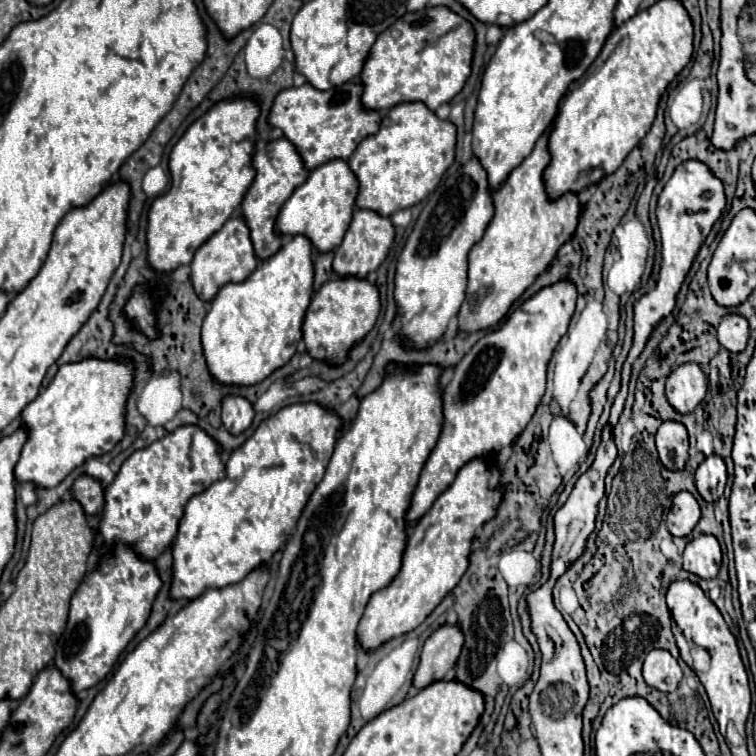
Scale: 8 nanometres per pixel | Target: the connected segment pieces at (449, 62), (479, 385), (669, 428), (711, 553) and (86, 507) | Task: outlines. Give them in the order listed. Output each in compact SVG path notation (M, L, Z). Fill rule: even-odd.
M423 9L405 13L387 27L369 51L359 81L363 85L361 103L369 111L389 109L405 101L421 101L431 111L451 101L471 73L475 31L449 9Z
M559 281L555 285L541 289L531 299L527 299L519 309L515 309L511 313L511 317L499 329L495 329L495 331L487 333L483 339L479 339L475 343L475 347L467 353L467 357L463 357L463 361L459 365L455 365L453 379L443 389L441 435L421 471L411 505L405 513L407 525L415 525L431 509L433 501L453 483L457 471L465 463L469 463L477 457L497 455L503 447L509 447L519 433L523 433L523 429L531 421L531 417L545 393L547 363L549 363L559 339L567 333L569 321L575 311L575 301L577 301L577 293L575 293L575 285L571 285L571 281Z
M663 421L657 429L657 449L661 463L671 471L679 471L687 461L687 429L679 421Z
M713 535L693 537L683 551L683 567L703 579L713 579L719 573L721 547Z
M81 475L73 487L71 487L71 493L73 497L81 503L85 515L93 517L101 511L103 507L103 487L99 485L99 481L87 477L87 475Z

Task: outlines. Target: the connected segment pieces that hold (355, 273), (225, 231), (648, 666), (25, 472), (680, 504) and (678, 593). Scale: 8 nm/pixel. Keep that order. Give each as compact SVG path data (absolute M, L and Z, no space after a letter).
M355 209L351 225L345 233L343 243L335 249L335 259L333 259L333 271L339 277L359 277L365 279L371 271L375 271L383 259L389 253L389 247L393 243L395 231L393 225L387 217L377 215L375 211L365 211L365 209Z
M231 217L215 235L203 243L191 261L191 283L201 301L211 301L227 283L245 281L257 267L257 257L249 237L249 229L241 217Z
M653 649L645 657L643 677L645 677L647 685L651 685L663 693L673 693L683 677L683 673L681 673L677 659L669 651Z
M79 361L75 365L61 365L55 379L21 411L27 441L15 465L15 479L51 489L89 457L109 453L123 437L125 399L131 385L133 367L129 361Z
M679 491L673 497L671 511L667 515L667 529L675 537L687 537L701 517L697 499L689 491Z
M689 579L673 581L669 585L667 607L673 617L673 635L677 639L677 645L679 645L679 651L681 651L681 657L685 659L685 663L693 667L689 643L703 645L711 653L711 667L709 667L709 671L699 673L699 679L709 693L713 715L717 719L720 732L730 747L740 748L743 742L741 740L744 740L745 737L745 725L749 716L749 707L751 707L751 691L749 691L748 674L743 667L741 655L739 655L737 639L731 635L723 615L715 607L715 603L703 593L703 589L697 583L693 583Z

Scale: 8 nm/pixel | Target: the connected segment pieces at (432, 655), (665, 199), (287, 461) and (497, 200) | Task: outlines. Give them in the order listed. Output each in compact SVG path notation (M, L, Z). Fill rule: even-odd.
M457 625L439 627L421 649L421 661L413 677L413 687L425 689L427 685L445 679L449 669L455 665L461 647L463 633L459 633Z
M687 159L683 161L675 173L671 175L671 179L667 181L667 185L663 187L661 195L659 195L659 203L657 203L657 223L659 223L659 231L661 231L661 269L659 269L659 277L657 277L657 285L655 289L647 291L635 305L633 305L633 313L635 313L635 337L633 337L633 347L623 363L623 371L621 371L621 389L611 405L611 415L609 415L609 425L615 427L617 419L623 411L623 403L627 397L627 385L629 385L629 375L631 375L631 365L633 361L639 357L639 353L643 351L645 341L649 339L651 331L659 325L659 321L669 315L675 307L675 295L679 293L679 287L701 247L701 241L705 241L705 237L709 235L713 223L719 219L723 207L725 207L727 199L725 199L725 191L723 191L723 183L713 175L713 171L697 159Z
M297 403L283 407L273 417L267 417L257 431L231 453L229 461L225 463L225 479L191 497L179 521L179 531L171 547L173 579L169 597L173 601L191 601L197 599L205 589L223 589L227 585L241 583L241 579L245 579L253 569L261 567L259 563L267 563L273 553L287 543L305 503L325 475L339 429L341 419L335 413L319 407L317 403Z
M541 135L531 155L515 167L503 187L493 193L493 219L489 221L483 239L475 243L469 253L469 281L465 301L457 315L459 331L473 333L495 327L523 291L549 267L559 247L573 237L581 203L575 193L565 193L557 201L547 197L543 187L543 169L547 163L547 135Z

